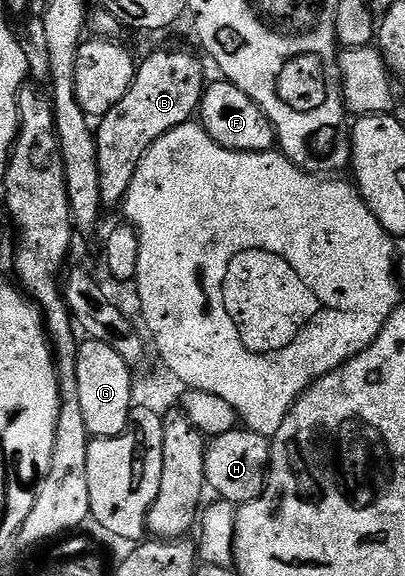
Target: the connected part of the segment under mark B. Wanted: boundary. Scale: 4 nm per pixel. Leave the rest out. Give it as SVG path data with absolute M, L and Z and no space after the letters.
M160 48L157 52L149 54L145 60L139 61L136 77L126 90L126 98L114 106L107 114L99 117L100 129L95 129L97 146L97 168L100 171L101 180L101 202L105 209L119 209L128 197L130 184L134 182L134 174L142 162L142 158L150 150L158 138L162 138L170 130L189 123L199 113L200 100L204 96L206 79L204 80L204 64L192 52L184 48Z

